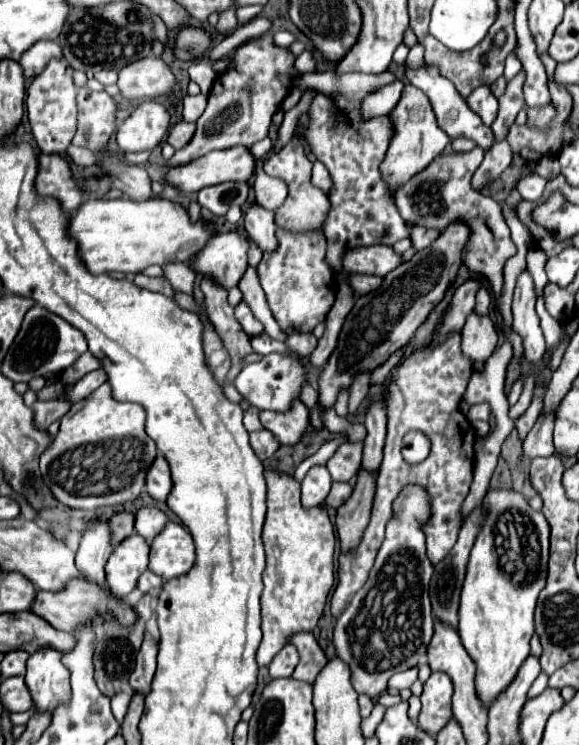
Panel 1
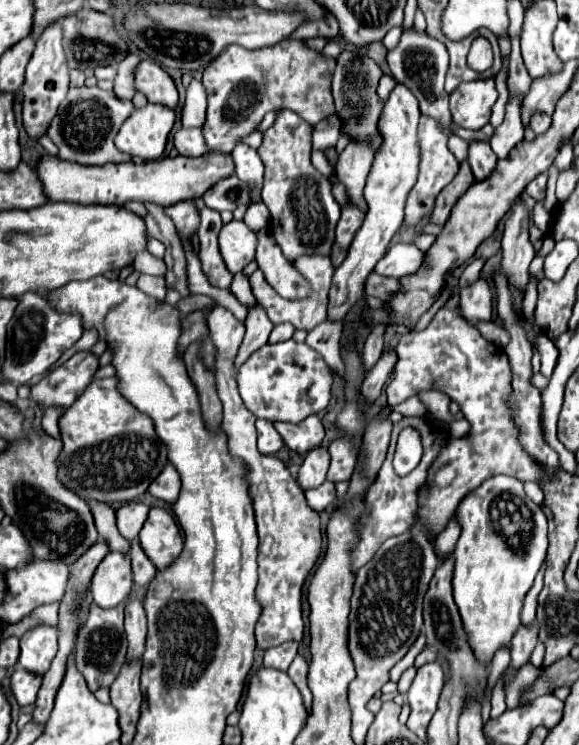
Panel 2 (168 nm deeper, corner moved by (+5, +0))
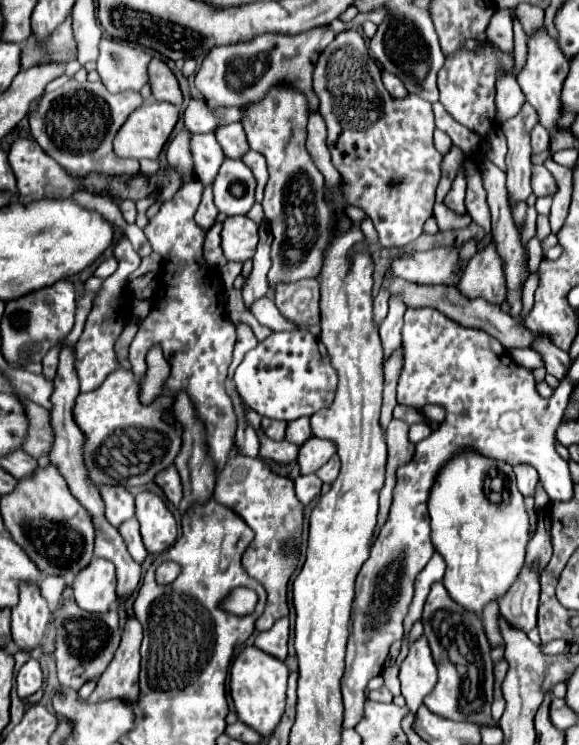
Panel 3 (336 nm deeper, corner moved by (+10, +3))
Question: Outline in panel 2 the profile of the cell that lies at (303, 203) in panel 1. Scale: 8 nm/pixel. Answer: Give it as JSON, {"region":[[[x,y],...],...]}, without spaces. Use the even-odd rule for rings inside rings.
{"region":[[[279,115],[263,133],[263,143],[257,149],[265,163],[263,203],[273,217],[271,235],[289,263],[301,255],[329,255],[341,217],[341,207],[331,193],[331,181],[311,165],[311,131],[313,127],[301,117]]]}

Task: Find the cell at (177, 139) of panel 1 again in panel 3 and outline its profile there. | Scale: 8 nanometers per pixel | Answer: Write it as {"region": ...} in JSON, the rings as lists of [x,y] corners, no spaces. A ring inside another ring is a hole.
{"region":[[[192,134],[190,154],[194,160],[194,172],[204,186],[210,186],[218,174],[220,164],[224,162],[224,152],[216,142],[216,136],[210,134]]]}

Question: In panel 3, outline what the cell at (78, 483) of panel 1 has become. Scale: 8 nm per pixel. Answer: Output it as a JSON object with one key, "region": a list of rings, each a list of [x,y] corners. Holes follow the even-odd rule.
{"region":[[[124,368],[110,372],[100,388],[78,394],[74,420],[86,436],[82,456],[88,478],[96,486],[134,488],[148,484],[160,470],[170,466],[182,444],[182,428],[172,428],[162,422],[162,412],[170,404],[172,400],[168,396],[160,396],[160,400],[150,406],[140,404],[136,376]]]}

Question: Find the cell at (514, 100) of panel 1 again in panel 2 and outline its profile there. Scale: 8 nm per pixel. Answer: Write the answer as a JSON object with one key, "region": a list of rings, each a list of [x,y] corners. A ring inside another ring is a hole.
{"region":[[[519,35],[509,37],[511,39],[511,59],[509,59],[509,89],[513,93],[527,93],[531,79],[525,71],[525,65],[521,63],[521,51],[519,51]]]}

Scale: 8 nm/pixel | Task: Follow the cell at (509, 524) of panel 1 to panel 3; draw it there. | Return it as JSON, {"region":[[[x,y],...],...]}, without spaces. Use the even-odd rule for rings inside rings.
{"region":[[[462,452],[448,462],[448,468],[440,470],[436,486],[432,486],[430,492],[428,510],[432,518],[432,544],[446,560],[446,574],[442,584],[452,600],[456,600],[456,604],[480,616],[486,604],[492,600],[502,600],[508,588],[516,582],[516,576],[520,574],[526,560],[526,546],[532,538],[530,516],[524,504],[524,496],[516,488],[514,470],[506,462],[480,454],[476,456],[476,452]]]}

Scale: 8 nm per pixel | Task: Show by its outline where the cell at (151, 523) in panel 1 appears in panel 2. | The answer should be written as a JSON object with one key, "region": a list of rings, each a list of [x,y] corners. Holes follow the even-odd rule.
{"region":[[[131,501],[131,503],[123,503],[117,509],[117,529],[125,539],[135,539],[147,519],[149,507],[141,501]]]}

